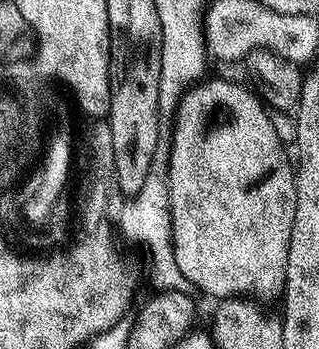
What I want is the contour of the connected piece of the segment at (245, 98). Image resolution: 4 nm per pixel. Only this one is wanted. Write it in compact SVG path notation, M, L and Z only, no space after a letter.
M206 78L185 93L172 125L174 132L172 150L169 151L169 213L173 219L175 263L179 265L183 278L187 278L187 282L191 282L198 293L206 292L209 296L217 296L216 298L256 298L266 302L272 296L280 297L284 293L287 278L287 250L291 246L291 226L295 222L297 178L291 156L289 160L285 153L286 145L276 133L274 117L256 91L248 92L243 85L236 84L233 80Z

